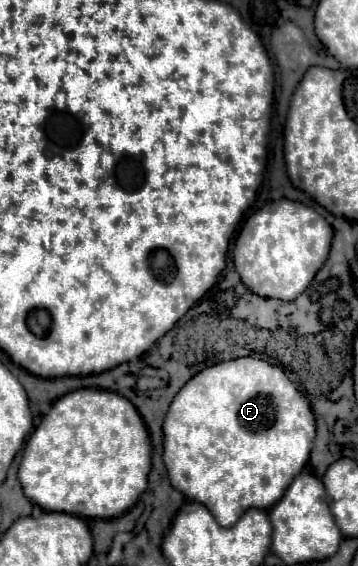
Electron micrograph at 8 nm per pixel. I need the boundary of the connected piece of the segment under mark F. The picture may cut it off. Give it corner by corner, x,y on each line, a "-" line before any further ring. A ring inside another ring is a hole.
240,357
200,371
174,397
164,419
164,463
178,491
208,507
222,527
232,527
248,509
270,511
282,499
292,479
306,467
314,437
310,405
284,371
256,357

